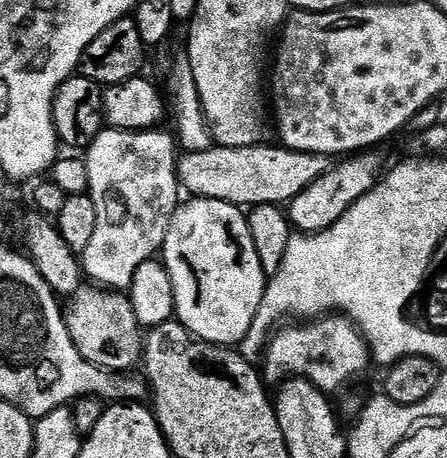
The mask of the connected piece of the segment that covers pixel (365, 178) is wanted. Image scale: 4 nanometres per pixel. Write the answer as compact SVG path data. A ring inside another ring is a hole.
M360 153L349 161L333 166L325 174L321 175L304 193L290 200L288 204L288 220L291 228L298 233L317 233L327 231L332 224L344 217L352 204L358 203L370 194L370 190L377 185L380 176L383 174L384 166L374 153ZM351 162L351 163L350 163Z

